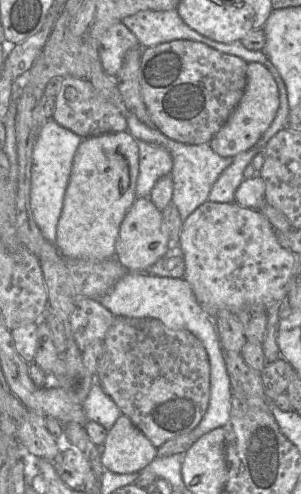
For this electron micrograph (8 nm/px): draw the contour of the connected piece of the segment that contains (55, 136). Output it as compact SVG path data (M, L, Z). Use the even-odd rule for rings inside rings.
M53 118L47 119L39 131L32 152L30 206L42 236L53 244L74 155L82 140L79 135L57 124Z

